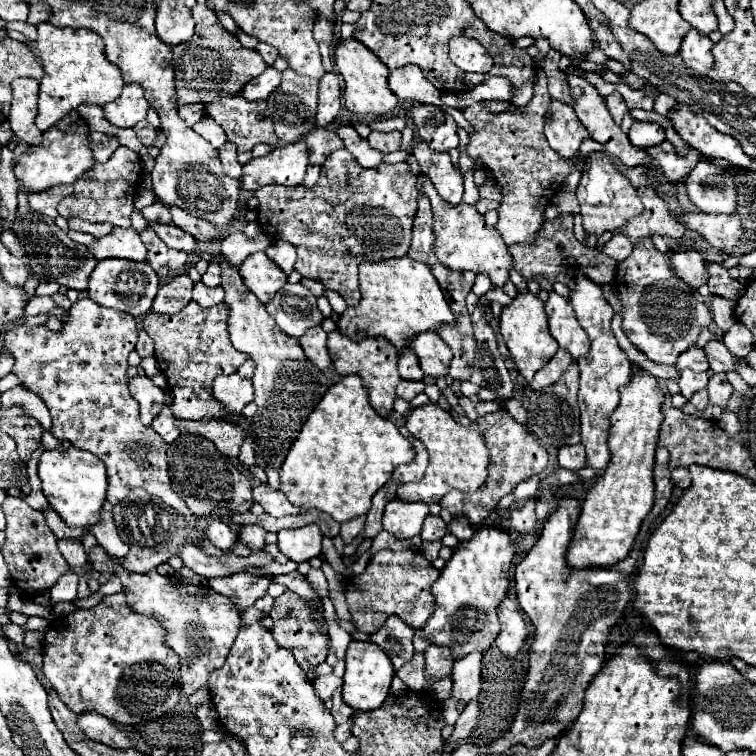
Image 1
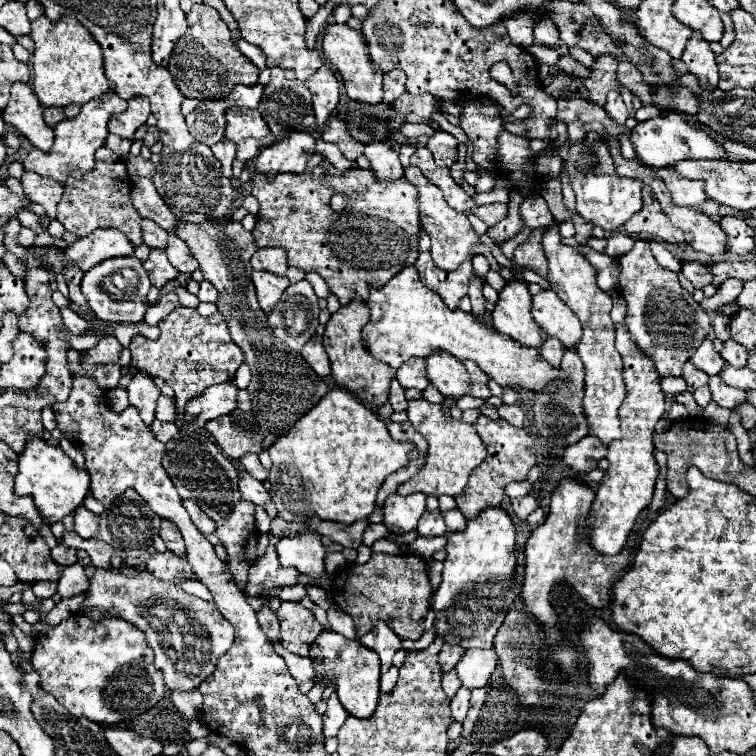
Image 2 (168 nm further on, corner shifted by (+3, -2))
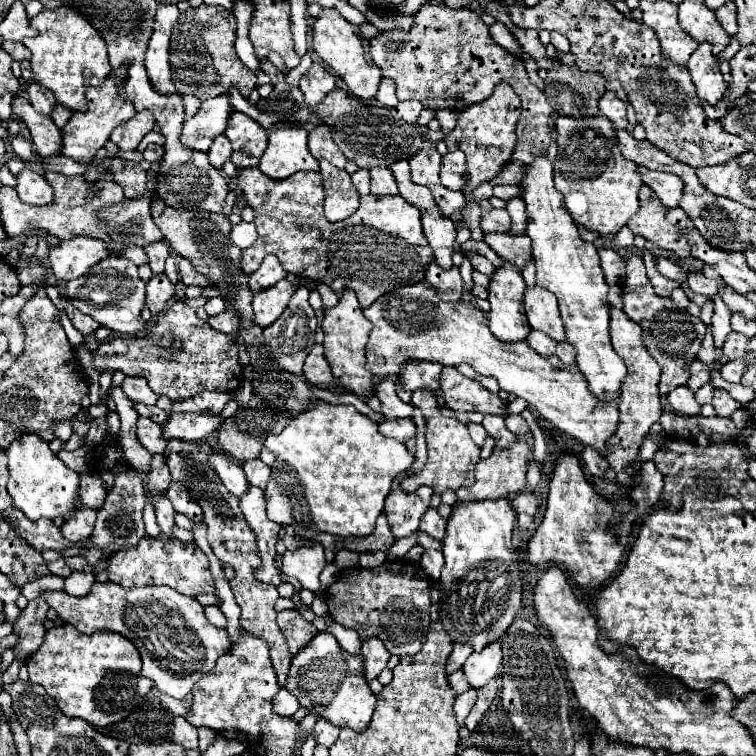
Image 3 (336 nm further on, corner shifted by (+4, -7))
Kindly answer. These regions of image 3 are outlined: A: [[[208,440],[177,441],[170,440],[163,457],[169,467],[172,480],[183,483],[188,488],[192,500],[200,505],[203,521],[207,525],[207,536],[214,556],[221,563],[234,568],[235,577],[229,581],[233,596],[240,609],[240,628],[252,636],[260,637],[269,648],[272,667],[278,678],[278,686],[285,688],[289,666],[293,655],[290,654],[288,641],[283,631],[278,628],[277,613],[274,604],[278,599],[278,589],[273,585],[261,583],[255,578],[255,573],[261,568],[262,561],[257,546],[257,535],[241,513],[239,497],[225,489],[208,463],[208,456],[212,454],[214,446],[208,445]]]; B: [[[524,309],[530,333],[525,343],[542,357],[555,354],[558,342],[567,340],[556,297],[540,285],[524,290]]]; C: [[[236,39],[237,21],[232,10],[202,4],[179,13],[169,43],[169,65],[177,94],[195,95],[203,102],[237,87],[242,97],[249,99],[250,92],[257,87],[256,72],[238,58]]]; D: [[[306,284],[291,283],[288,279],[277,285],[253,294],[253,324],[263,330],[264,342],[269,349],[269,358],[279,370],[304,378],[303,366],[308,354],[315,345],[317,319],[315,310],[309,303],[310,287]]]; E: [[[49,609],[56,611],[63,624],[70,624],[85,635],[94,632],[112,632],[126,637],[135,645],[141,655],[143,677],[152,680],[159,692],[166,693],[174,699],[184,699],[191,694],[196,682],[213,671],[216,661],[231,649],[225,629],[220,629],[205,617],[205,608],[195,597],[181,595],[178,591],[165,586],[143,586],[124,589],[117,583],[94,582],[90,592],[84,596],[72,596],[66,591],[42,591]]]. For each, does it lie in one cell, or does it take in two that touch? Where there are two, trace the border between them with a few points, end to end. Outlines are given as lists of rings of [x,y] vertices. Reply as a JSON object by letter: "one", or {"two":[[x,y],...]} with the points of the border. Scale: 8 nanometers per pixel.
{"A":"one","B":{"two":[[531,330],[535,329],[544,332],[557,342]]},"C":"one","D":{"two":[[300,284],[291,295],[283,311],[263,330]]},"E":"one"}

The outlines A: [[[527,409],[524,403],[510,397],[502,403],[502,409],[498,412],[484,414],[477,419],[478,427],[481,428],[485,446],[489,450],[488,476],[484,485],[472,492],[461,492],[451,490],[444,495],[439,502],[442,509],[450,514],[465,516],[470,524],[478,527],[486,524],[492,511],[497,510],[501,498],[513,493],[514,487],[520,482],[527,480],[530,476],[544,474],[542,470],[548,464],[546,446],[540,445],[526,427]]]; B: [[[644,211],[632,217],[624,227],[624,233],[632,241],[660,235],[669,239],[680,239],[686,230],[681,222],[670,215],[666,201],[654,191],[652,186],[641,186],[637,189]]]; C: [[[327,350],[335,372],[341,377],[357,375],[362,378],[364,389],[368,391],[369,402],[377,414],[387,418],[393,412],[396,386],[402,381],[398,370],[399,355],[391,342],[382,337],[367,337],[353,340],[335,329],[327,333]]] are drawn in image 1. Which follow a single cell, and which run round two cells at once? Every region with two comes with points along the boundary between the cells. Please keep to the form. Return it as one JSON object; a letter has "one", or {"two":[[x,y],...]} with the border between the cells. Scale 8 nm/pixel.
{"A":{"two":[[502,409],[505,409],[517,421],[525,425]]},"B":"one","C":"one"}

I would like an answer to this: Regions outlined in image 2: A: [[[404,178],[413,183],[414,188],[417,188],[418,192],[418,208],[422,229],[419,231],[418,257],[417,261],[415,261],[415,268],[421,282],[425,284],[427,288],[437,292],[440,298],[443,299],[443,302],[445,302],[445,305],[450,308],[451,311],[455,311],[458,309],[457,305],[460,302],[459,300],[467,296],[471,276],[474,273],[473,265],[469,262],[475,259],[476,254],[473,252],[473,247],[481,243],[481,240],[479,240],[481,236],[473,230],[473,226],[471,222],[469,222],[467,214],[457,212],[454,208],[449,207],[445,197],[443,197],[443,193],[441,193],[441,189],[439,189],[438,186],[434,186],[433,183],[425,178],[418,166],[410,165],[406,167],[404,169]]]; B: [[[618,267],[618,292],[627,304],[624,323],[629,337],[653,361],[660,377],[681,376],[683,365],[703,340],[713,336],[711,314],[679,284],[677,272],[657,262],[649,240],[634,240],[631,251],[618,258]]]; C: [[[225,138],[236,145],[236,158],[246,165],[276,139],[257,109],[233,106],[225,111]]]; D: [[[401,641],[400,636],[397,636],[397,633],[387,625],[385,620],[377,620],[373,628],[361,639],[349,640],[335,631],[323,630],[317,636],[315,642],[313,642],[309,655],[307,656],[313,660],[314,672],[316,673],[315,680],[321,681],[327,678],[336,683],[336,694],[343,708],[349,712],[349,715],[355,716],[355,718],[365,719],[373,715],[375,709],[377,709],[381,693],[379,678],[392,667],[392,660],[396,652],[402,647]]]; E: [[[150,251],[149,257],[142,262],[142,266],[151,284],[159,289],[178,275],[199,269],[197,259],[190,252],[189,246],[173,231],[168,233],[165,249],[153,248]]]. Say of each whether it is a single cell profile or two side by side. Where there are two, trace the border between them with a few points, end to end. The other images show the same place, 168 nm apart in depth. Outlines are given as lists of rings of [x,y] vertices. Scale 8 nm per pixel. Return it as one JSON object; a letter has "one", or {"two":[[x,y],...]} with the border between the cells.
{"A":{"two":[[421,229],[430,237],[430,256],[436,265],[455,270],[468,262]]},"B":"one","C":"one","D":{"two":[[360,639],[365,646],[377,655],[379,670],[382,673]]},"E":{"two":[[165,249],[164,252],[168,260],[181,273]]}}

